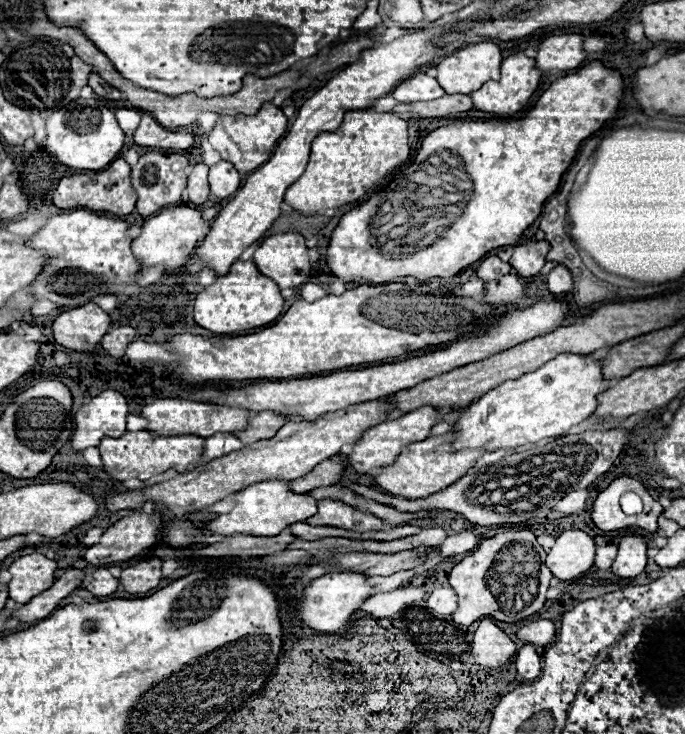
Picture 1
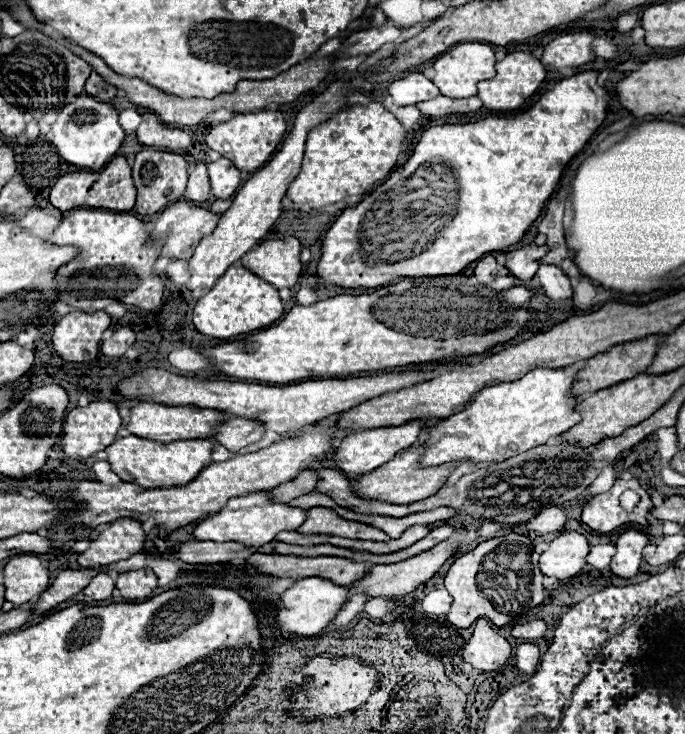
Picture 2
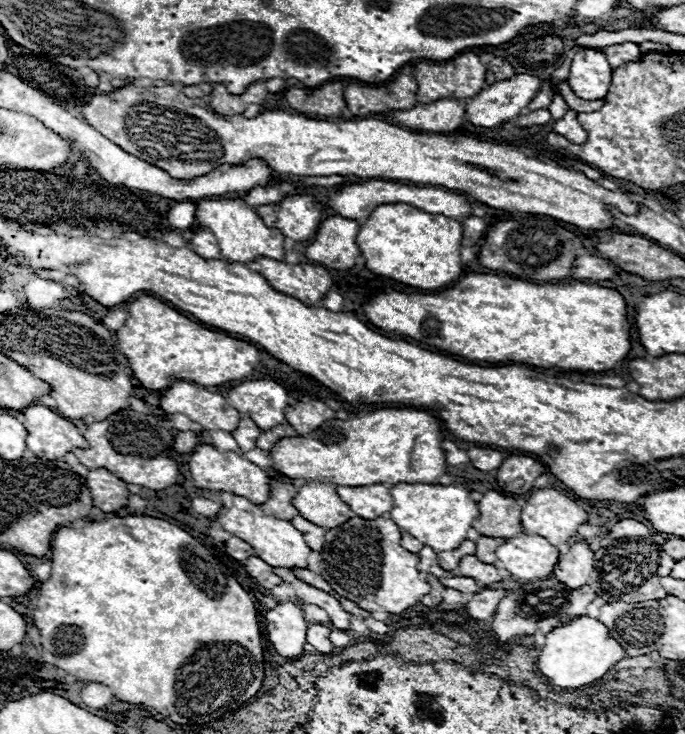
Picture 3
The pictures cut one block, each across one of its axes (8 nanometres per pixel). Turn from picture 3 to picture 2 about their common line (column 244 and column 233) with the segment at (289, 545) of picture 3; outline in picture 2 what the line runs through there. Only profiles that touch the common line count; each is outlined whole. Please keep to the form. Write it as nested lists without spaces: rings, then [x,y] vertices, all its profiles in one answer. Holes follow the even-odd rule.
[[[252,492],[240,498],[228,500],[226,508],[220,514],[214,514],[200,522],[192,536],[194,540],[212,540],[212,542],[240,542],[244,546],[260,548],[274,540],[278,532],[284,530],[296,530],[306,516],[306,510],[300,508],[288,508],[288,504],[272,504],[266,496],[268,492]]]

